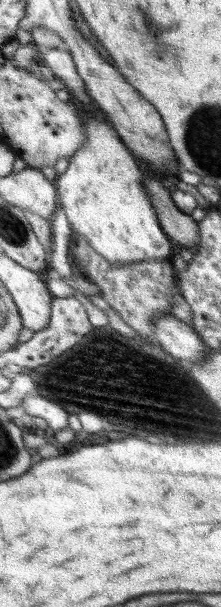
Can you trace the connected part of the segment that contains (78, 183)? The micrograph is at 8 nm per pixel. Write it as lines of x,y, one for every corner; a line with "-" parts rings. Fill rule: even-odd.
93,118
86,124
87,144
77,154
69,158
69,167
63,174
55,178
58,206
65,211
70,229
73,233
84,236
93,248
107,260
116,265
126,265
142,260
163,260
171,252
169,238
161,230
157,222
158,213
147,196
147,188
143,186
143,176
139,172
137,162
127,152
127,148
119,142
115,130
106,123

